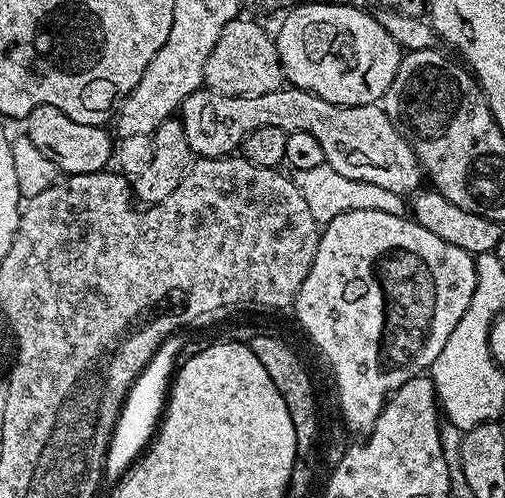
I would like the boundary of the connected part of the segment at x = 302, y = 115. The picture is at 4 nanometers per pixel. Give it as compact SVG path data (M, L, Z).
M204 87L184 99L181 120L185 139L189 139L189 147L196 158L232 156L253 131L261 127L281 127L287 134L305 131L313 135L325 150L325 164L348 179L377 183L377 187L400 195L414 194L425 181L415 148L379 103L334 105L329 99L321 99L321 95L294 87L252 97L221 95Z

